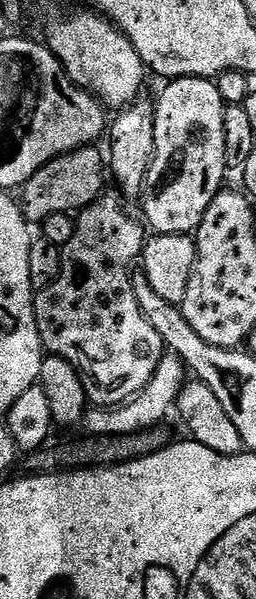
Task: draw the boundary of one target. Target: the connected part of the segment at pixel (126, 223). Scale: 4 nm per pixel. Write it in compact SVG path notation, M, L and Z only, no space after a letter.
M103 194L90 206L82 208L76 219L72 241L68 241L68 245L62 248L60 277L52 286L37 292L34 297L36 325L40 329L43 348L49 354L64 357L64 361L68 361L82 374L87 400L94 407L116 407L139 395L148 381L152 381L164 354L162 339L141 312L133 292L130 263L139 262L148 235L143 224L138 224L126 212L127 204L123 196L113 194Z

